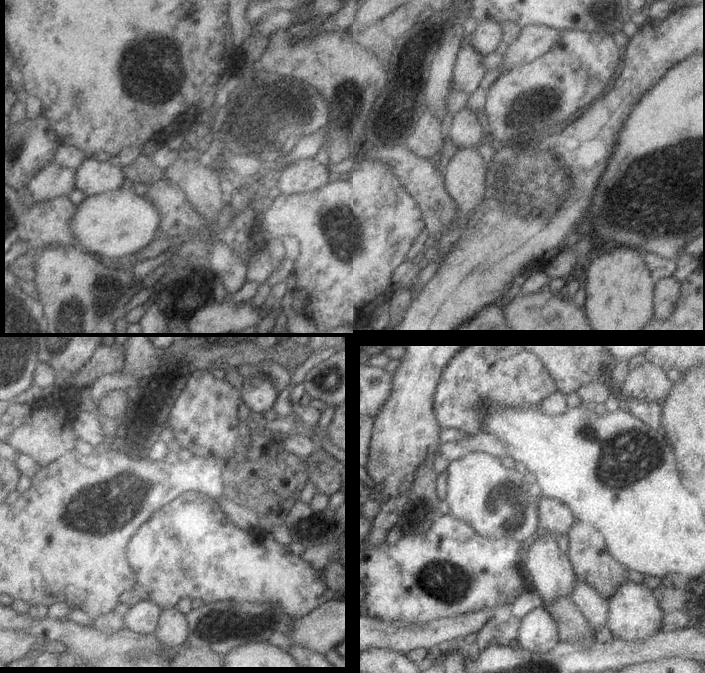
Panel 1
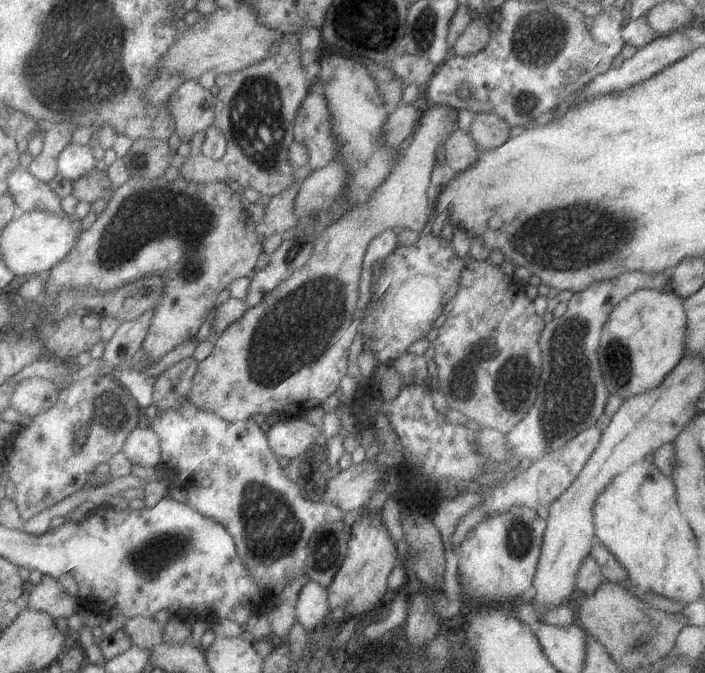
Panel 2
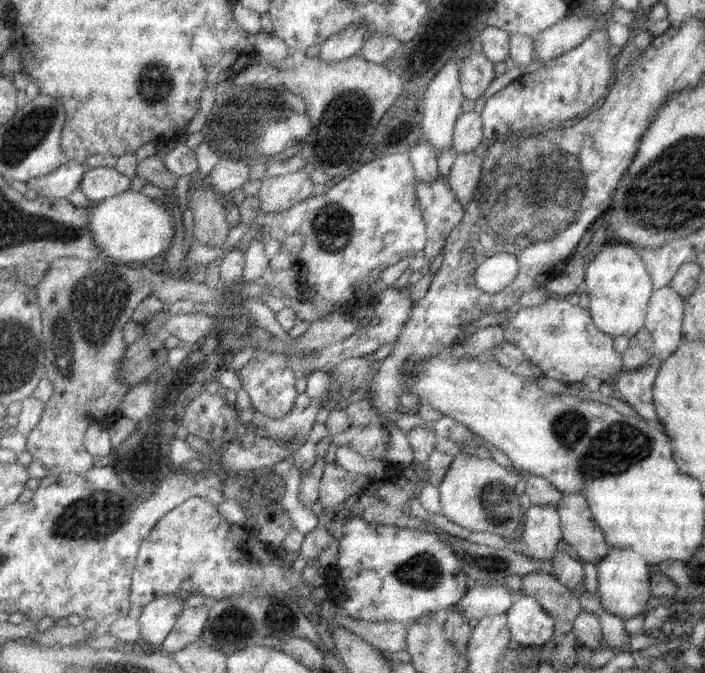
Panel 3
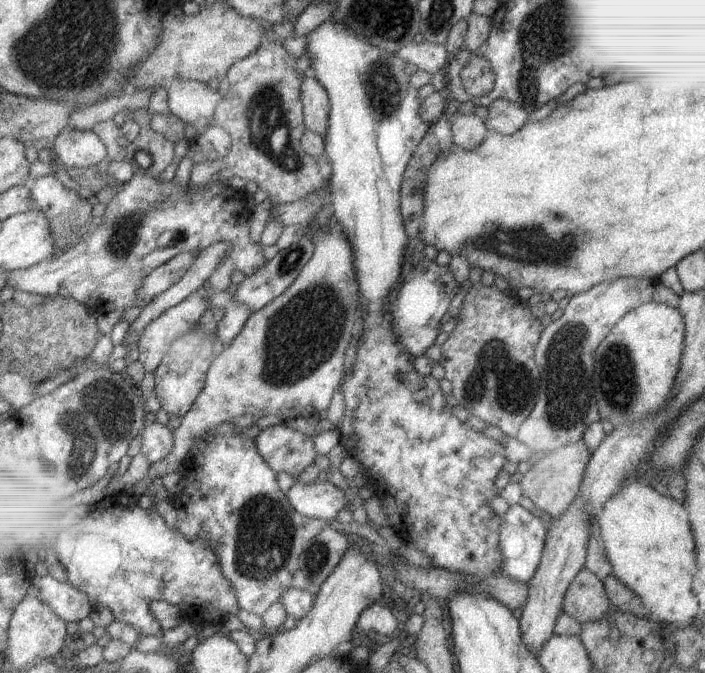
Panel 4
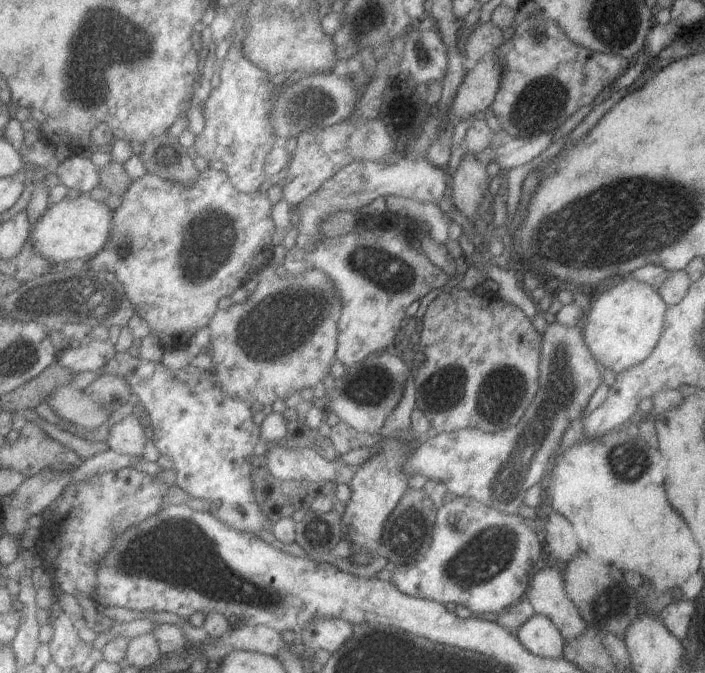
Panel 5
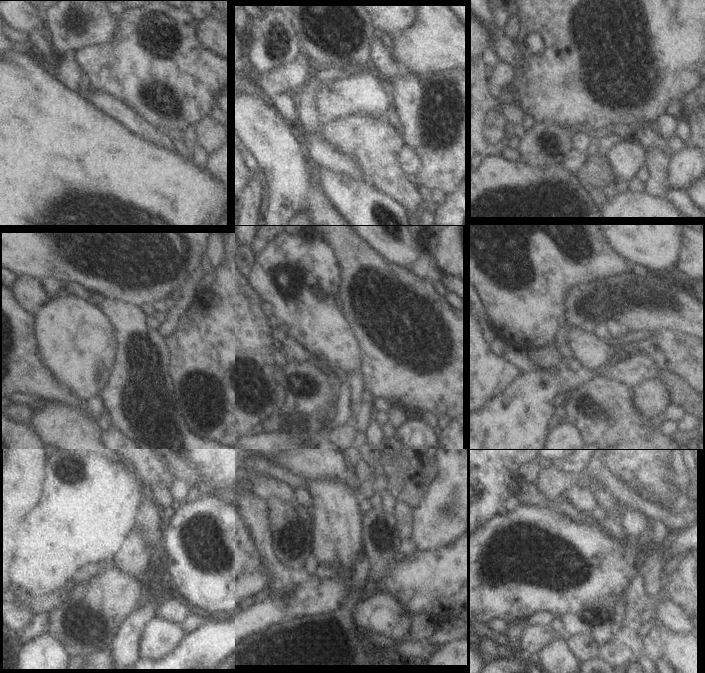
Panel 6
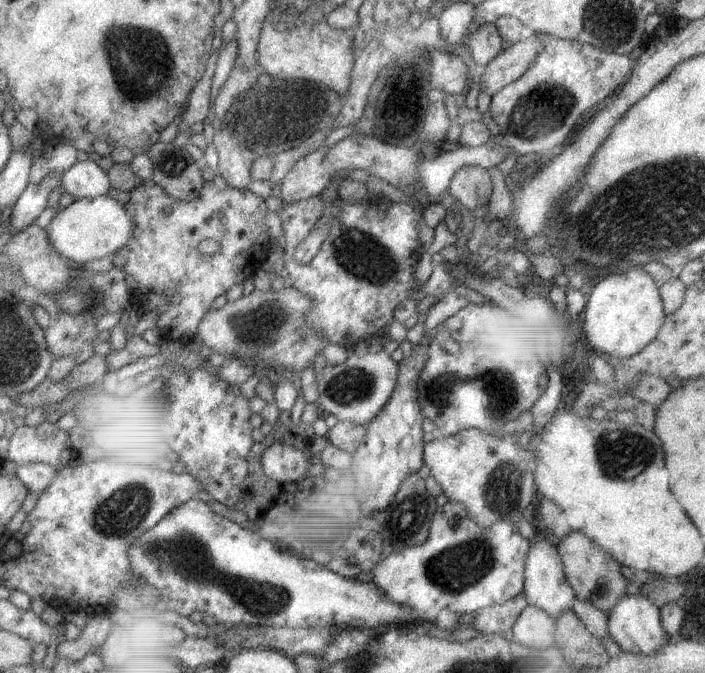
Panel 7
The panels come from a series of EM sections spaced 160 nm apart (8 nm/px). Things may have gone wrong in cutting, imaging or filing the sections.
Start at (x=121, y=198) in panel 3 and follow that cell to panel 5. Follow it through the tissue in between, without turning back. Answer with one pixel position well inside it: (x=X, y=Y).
(x=72, y=229)

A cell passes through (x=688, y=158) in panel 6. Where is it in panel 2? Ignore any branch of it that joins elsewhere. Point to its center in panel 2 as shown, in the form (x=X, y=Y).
(x=29, y=194)

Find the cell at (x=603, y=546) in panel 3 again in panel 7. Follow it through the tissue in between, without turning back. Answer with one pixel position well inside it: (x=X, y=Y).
(x=593, y=576)

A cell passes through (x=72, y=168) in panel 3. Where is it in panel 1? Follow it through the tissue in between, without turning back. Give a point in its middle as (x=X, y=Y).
(x=55, y=181)

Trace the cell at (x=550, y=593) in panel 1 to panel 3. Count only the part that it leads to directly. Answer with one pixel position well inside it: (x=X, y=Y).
(x=542, y=531)

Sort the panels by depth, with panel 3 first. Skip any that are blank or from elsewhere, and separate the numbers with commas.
3, 1, 7, 5, 6, 2, 4

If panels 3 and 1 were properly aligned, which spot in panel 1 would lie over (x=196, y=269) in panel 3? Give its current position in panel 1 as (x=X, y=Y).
(x=201, y=265)

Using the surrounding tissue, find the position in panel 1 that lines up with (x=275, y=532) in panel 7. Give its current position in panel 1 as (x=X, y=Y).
(x=267, y=526)

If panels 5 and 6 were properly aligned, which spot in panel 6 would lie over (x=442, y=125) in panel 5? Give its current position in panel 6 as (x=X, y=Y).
(x=257, y=130)

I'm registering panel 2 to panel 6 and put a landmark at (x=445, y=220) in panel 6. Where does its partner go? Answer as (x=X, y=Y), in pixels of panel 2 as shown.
(x=248, y=220)

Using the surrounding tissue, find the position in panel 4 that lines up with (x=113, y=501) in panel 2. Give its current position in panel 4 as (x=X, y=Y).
(x=119, y=496)

